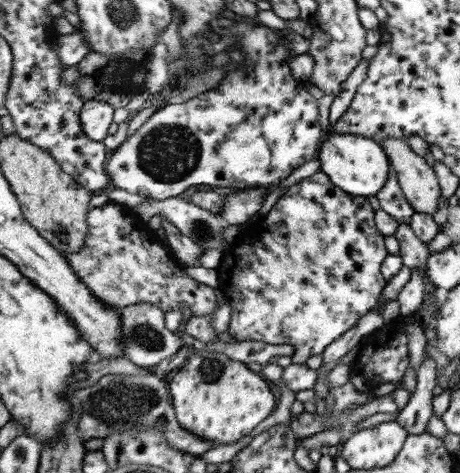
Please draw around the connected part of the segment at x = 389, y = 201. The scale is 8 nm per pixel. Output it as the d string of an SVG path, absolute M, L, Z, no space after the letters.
M392 167L389 170L389 176L382 186L382 189L375 195L380 202L380 207L393 215L399 225L411 225L411 218L416 213L410 202L402 193L397 173Z

